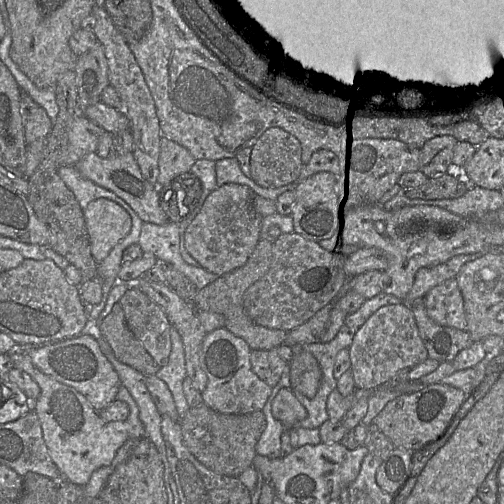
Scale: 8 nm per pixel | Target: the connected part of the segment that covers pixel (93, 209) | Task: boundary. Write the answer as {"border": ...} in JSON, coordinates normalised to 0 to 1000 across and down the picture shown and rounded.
{"border":[[[210,393],[183,399],[167,431],[183,506],[196,524],[256,464],[262,435],[248,415]]]}

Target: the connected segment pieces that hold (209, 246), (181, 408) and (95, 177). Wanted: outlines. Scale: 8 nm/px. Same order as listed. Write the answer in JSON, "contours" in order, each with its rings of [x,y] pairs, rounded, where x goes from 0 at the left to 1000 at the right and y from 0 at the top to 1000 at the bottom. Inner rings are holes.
{"contours":[[[[450,363],[407,395],[365,462],[365,486],[395,530],[433,548],[488,524],[518,474],[520,431],[504,413],[506,385],[488,367]]],[[[339,651],[341,692],[331,724],[315,730],[310,746],[337,772],[355,823],[361,827],[377,810],[363,774],[363,754],[371,746],[365,685],[355,659]]],[[[190,302],[169,308],[149,325],[163,349],[188,365],[222,379],[246,397],[284,438],[310,446],[331,444],[333,433],[317,409],[313,369],[300,365],[282,345],[264,304],[200,313]]]]}

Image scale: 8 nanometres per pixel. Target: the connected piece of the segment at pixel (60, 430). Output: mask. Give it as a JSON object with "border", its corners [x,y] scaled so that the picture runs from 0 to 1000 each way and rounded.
{"border":[[[36,690],[18,700],[26,726],[58,742],[77,764],[79,784],[67,798],[67,813],[73,819],[83,845],[85,869],[95,889],[95,899],[125,942],[135,954],[171,964],[187,935],[222,919],[234,891],[256,871],[278,871],[288,867],[284,841],[262,843],[248,835],[206,835],[173,796],[171,788],[151,772],[133,766],[75,732],[63,718],[54,698]]]}

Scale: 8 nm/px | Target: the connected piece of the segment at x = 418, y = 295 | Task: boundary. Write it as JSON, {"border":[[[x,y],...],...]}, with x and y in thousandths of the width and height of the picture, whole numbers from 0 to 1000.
{"border":[[[954,502],[905,506],[877,524],[835,532],[825,542],[819,567],[798,601],[813,607],[825,595],[839,591],[863,567],[873,565],[883,556],[903,552],[923,522],[954,506]]]}

